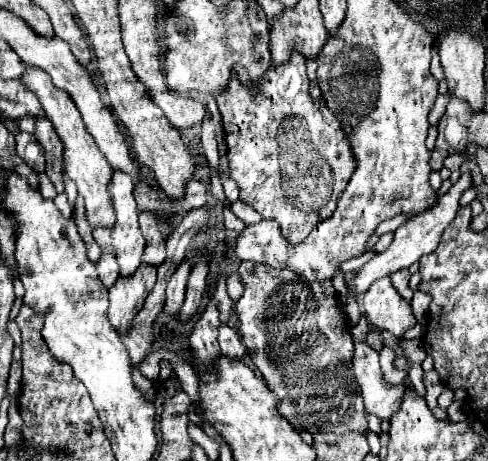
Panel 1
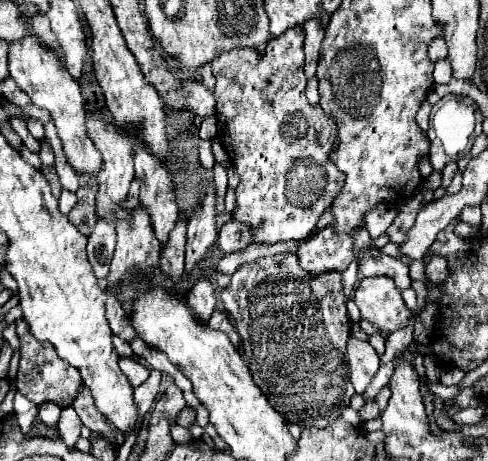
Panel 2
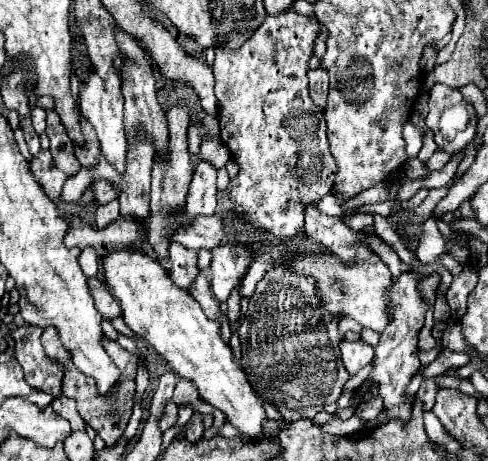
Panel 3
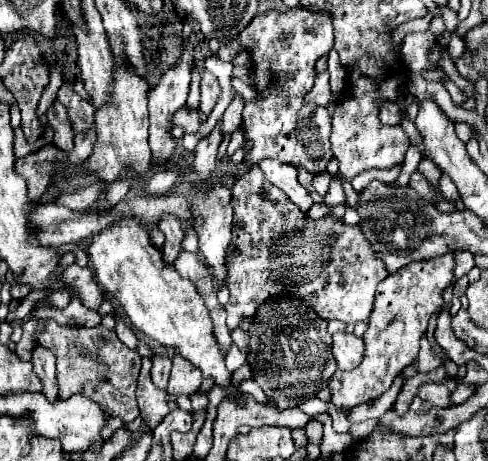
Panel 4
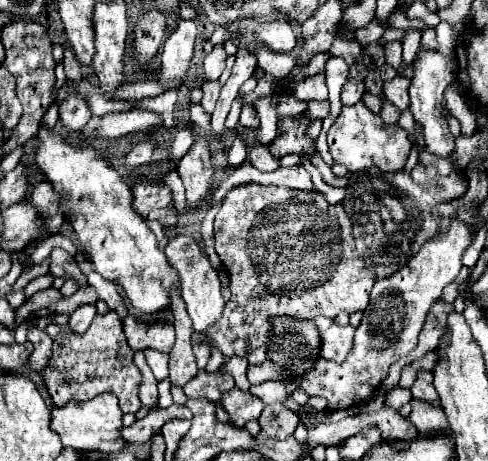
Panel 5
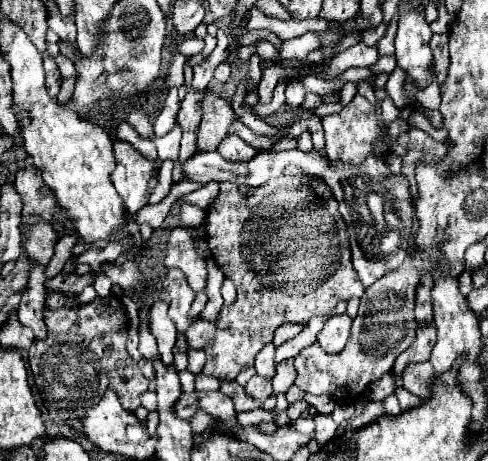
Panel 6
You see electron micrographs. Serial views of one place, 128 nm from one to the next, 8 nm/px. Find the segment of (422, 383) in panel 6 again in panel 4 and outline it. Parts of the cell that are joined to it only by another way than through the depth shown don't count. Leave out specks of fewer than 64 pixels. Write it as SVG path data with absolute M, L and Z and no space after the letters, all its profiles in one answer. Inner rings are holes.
M422 384L418 396L422 400L428 400L434 408L452 408L454 402L450 400L452 390L444 384Z

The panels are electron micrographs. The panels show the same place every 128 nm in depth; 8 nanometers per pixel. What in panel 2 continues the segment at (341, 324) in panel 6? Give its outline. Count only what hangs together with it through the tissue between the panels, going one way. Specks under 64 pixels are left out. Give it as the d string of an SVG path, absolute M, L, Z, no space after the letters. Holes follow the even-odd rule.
M350 338L348 340L348 364L350 364L350 380L356 388L356 394L364 394L380 368L376 350L368 342Z

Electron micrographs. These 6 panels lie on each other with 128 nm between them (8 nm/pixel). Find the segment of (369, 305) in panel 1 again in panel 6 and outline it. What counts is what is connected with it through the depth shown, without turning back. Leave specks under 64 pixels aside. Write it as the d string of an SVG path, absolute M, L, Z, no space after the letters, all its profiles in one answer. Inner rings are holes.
M308 175L305 178L308 178L308 185L304 180L296 185L294 181L294 185L284 184L282 189L285 190L272 190L273 185L254 188L219 183L219 194L208 207L206 234L212 258L224 276L236 284L238 298L232 306L222 306L214 322L216 338L214 344L204 346L206 364L202 374L228 382L236 380L240 368L252 366L256 354L272 342L278 326L286 322L304 324L314 316L330 316L338 302L348 302L364 294L364 286L350 260L346 224L336 212L326 212L326 208L338 208L332 190ZM322 204L326 208L320 208ZM294 212L296 216L284 216ZM276 216L280 216L280 220L270 220ZM248 220L260 226L246 224ZM292 244L304 246L304 256L294 254L294 248L288 248Z

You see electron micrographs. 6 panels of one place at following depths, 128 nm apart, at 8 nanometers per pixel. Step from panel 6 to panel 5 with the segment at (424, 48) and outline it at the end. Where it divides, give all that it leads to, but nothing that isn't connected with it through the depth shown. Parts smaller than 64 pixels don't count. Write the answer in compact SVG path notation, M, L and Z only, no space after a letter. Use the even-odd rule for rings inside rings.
M418 50L416 60L414 60L414 78L410 84L410 112L414 116L414 120L422 126L422 134L424 134L424 144L428 148L430 154L434 154L436 158L450 158L454 154L454 136L450 134L446 116L442 114L444 106L444 90L450 82L454 82L456 78L456 58L454 56L440 56L440 52L432 52L432 50Z

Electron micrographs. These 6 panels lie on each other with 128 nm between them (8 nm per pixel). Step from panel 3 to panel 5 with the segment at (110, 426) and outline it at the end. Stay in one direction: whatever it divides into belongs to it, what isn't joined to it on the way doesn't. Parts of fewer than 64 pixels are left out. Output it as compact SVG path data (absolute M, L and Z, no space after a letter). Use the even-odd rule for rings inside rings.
M116 312L98 316L82 336L68 330L68 336L64 340L56 338L52 350L54 354L50 366L44 370L42 378L56 404L66 404L68 400L72 400L72 396L76 396L76 400L88 400L98 394L110 392L120 400L120 410L124 414L136 414L140 410L138 384L142 380L142 374L132 360L134 352L124 338L122 322L118 320Z

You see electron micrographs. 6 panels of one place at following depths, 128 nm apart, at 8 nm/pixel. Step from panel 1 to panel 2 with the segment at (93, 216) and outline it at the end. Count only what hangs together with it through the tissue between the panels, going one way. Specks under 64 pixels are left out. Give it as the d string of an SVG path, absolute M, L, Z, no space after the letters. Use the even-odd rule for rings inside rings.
M26 36L22 44L10 44L8 68L10 68L10 78L14 78L16 84L30 96L32 104L50 112L56 124L58 138L62 140L68 164L78 174L98 176L98 172L102 170L102 156L96 150L86 130L86 102L82 98L78 82L66 70L62 70L60 62L52 56L52 52L48 52L48 48L40 48L32 36Z

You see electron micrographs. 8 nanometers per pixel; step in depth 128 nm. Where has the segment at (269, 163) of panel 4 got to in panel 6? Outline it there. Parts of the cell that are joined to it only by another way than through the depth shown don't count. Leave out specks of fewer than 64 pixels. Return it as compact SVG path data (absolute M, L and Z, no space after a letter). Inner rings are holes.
M226 136L220 144L220 148L216 148L216 152L220 152L220 156L224 156L226 160L242 160L242 162L246 162L258 154L256 148L252 148L238 136Z

